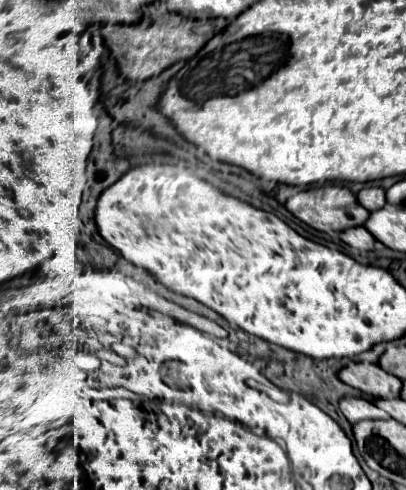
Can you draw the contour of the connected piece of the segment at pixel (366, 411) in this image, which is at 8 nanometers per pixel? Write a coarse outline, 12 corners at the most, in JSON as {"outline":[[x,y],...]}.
{"outline":[[346,396],[340,410],[350,424],[388,420],[384,410],[364,398]]}

